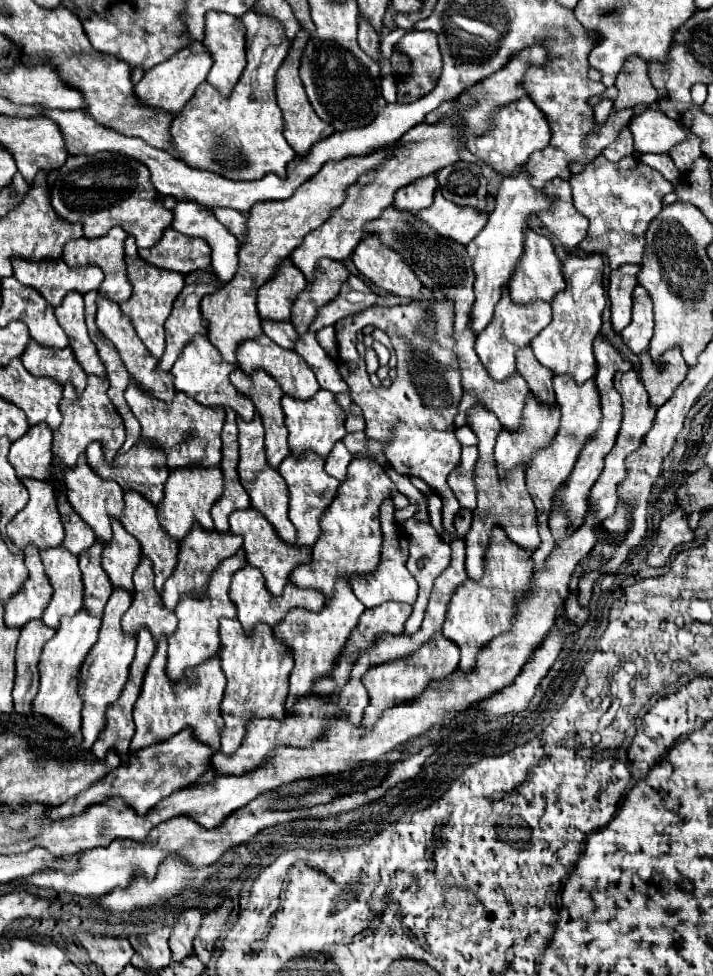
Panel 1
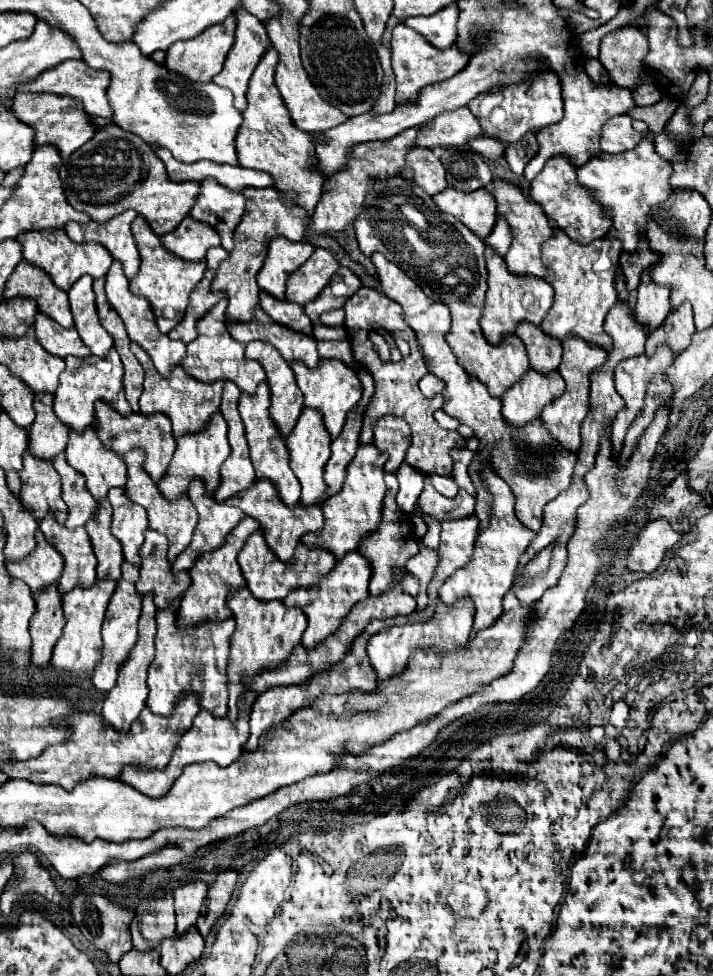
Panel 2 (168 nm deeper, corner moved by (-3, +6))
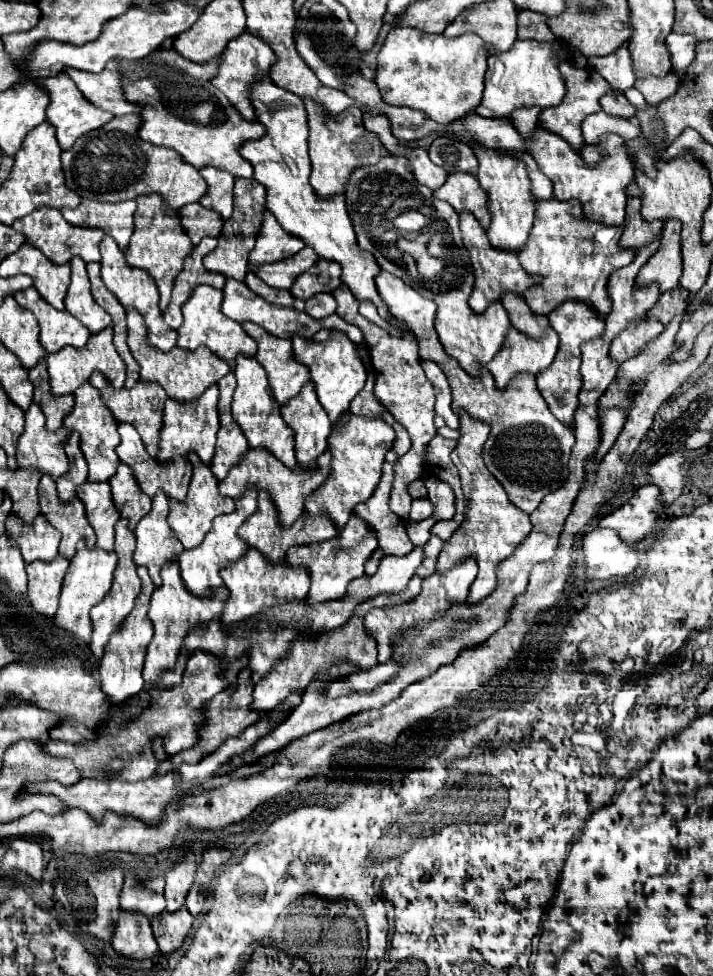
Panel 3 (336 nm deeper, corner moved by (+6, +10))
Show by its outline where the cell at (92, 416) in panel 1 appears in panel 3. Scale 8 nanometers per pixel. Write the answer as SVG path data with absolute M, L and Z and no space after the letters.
M108 325L106 329L102 329L100 333L90 335L88 343L82 349L72 349L72 347L64 347L52 355L46 355L46 363L48 363L48 373L50 373L50 381L52 381L52 393L54 395L66 395L66 393L74 393L84 381L90 379L94 369L100 369L116 389L124 387L124 379L126 379L126 365L122 361L122 357L116 353L114 343L112 343L112 325Z

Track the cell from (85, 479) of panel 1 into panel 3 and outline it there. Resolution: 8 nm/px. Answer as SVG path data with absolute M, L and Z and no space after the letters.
M86 381L80 389L76 389L76 405L72 413L64 419L64 425L72 431L80 433L80 449L88 461L88 481L108 481L120 463L116 455L116 447L120 443L120 435L116 431L118 423L112 417L112 411L104 405L100 391Z

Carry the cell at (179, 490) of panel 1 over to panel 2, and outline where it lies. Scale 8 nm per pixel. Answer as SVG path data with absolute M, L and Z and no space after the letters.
M215 413L213 419L209 421L209 427L203 433L185 435L185 437L177 439L177 449L175 449L175 455L173 455L173 459L169 463L169 469L167 469L165 477L159 481L159 485L157 485L161 495L167 501L177 501L189 491L189 483L193 479L201 479L203 485L205 485L205 491L209 495L213 495L215 489L221 483L221 475L219 475L221 463L229 457L229 453L231 453L231 447L227 443L227 423L225 423L221 413Z

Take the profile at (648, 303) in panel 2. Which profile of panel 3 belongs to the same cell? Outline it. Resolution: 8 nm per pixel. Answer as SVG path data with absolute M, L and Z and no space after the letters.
M672 219L664 225L664 237L658 253L640 269L640 285L658 283L660 291L674 289L680 281L680 221Z

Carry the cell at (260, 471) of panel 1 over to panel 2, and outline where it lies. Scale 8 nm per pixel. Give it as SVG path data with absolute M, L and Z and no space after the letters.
M261 383L257 387L255 395L247 395L247 393L241 395L239 413L241 413L241 419L245 423L245 437L247 437L247 443L249 443L251 463L255 467L257 479L269 479L275 485L283 505L287 509L295 511L299 495L301 495L301 485L297 481L295 473L289 469L289 451L287 451L285 443L281 441L281 435L279 435L277 427L273 425L273 421L269 417L269 387L267 387L267 383Z

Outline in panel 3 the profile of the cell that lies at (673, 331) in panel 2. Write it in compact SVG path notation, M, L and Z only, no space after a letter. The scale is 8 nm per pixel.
M680 285L676 289L670 289L666 293L660 295L660 299L656 301L656 305L648 311L648 315L658 317L664 325L668 325L668 321L674 315L680 315L686 311L686 301L688 301L688 291L680 289Z

